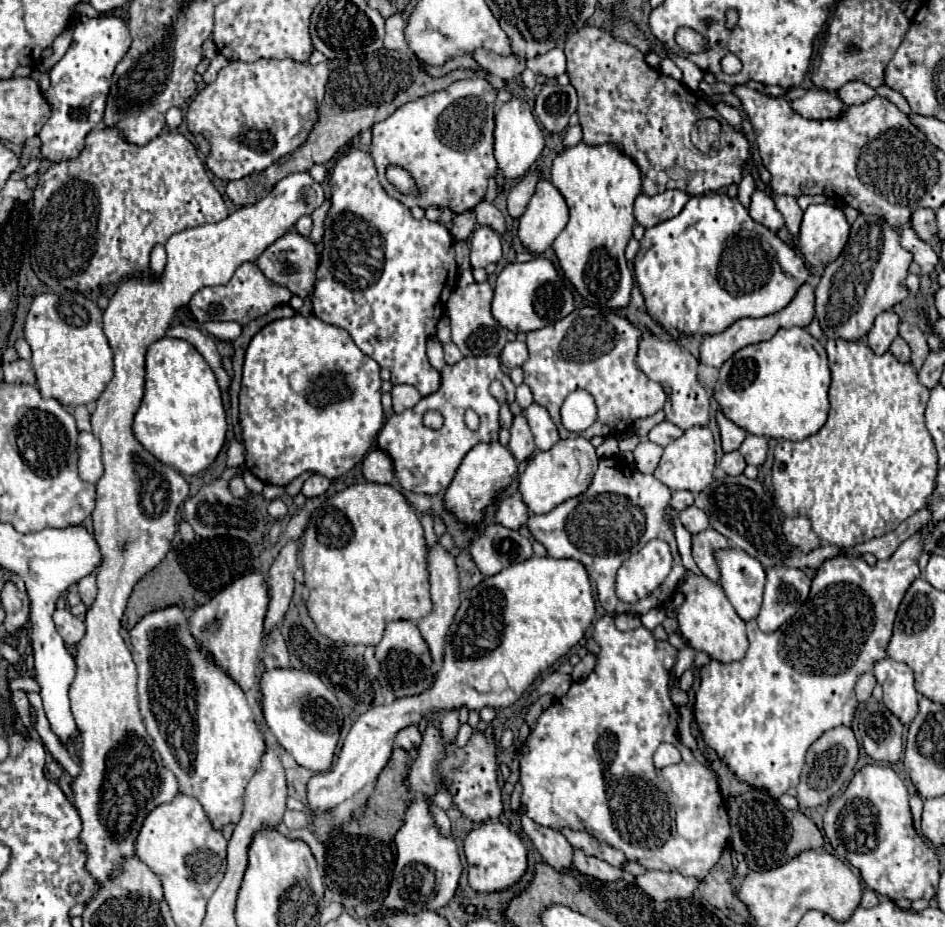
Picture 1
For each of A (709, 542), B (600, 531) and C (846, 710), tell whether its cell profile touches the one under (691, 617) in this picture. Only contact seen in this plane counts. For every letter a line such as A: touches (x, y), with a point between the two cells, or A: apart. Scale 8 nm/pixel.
A: touches (709, 577)
B: touches (680, 579)
C: touches (743, 656)

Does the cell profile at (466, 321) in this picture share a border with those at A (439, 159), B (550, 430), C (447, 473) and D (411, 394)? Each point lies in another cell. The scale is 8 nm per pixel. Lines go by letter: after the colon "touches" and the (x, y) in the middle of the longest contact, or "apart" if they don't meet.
A: apart
B: apart
C: touches (481, 355)
D: apart

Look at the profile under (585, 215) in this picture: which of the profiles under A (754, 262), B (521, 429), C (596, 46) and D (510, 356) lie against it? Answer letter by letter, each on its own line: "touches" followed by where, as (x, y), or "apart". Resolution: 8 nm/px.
A: touches (633, 272)
B: apart
C: touches (624, 152)
D: apart

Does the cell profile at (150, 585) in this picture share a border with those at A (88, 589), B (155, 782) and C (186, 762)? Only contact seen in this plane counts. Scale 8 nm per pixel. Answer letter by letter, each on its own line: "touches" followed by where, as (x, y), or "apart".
A: apart
B: touches (135, 584)
C: touches (159, 608)

